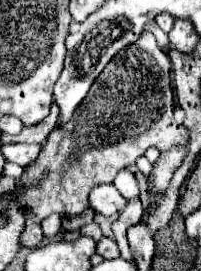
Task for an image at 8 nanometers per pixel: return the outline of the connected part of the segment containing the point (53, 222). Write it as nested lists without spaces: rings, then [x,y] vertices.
[[[50,215],[48,219],[42,219],[40,227],[46,237],[54,237],[60,231],[60,215]]]

